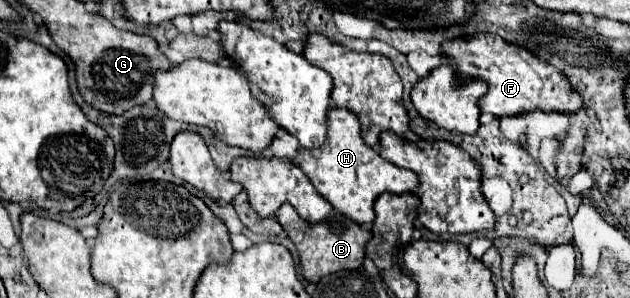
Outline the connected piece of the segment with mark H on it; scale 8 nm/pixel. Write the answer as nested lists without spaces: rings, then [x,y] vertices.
[[[331,107],[327,113],[325,143],[317,149],[301,147],[299,153],[291,159],[291,163],[297,165],[309,177],[309,181],[313,183],[313,187],[319,191],[321,197],[325,197],[337,211],[357,221],[359,225],[373,223],[375,219],[373,203],[381,193],[385,191],[407,193],[407,191],[415,191],[417,187],[415,173],[391,165],[389,161],[381,159],[379,153],[367,147],[361,139],[361,129],[355,113],[349,113],[347,109],[339,109],[339,107]]]

